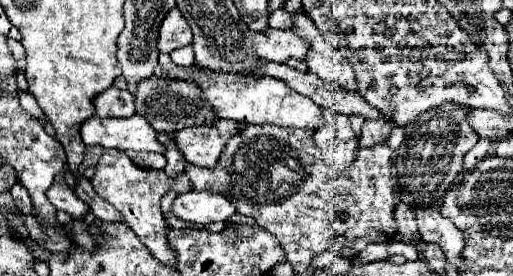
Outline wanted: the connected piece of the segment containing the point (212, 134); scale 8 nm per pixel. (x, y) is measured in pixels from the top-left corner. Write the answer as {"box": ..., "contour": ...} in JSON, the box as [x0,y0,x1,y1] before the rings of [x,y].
{"box":[176,119,240,169],"contour":[[[218,119],[212,125],[194,125],[178,131],[176,143],[180,145],[180,151],[188,163],[212,169],[226,143],[240,131],[240,127],[240,121]]]}

